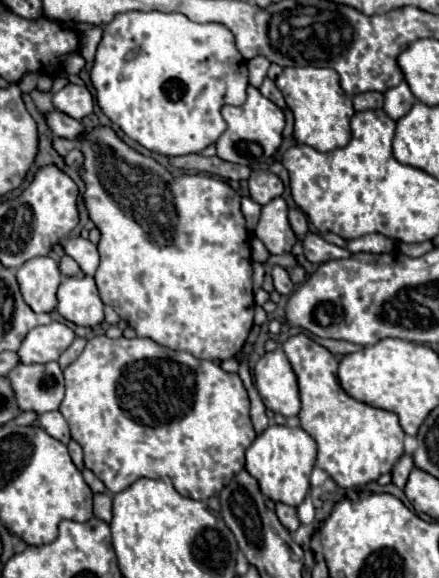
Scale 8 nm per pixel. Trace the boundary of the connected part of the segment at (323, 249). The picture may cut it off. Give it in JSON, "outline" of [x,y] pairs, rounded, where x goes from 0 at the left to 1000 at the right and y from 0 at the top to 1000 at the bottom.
{"outline":[[[702,401],[692,408],[692,443],[706,453],[738,453],[738,450],[756,450],[756,446],[793,446],[797,436],[788,429],[770,429],[752,419],[743,419],[738,412],[729,412],[720,401]]]}

